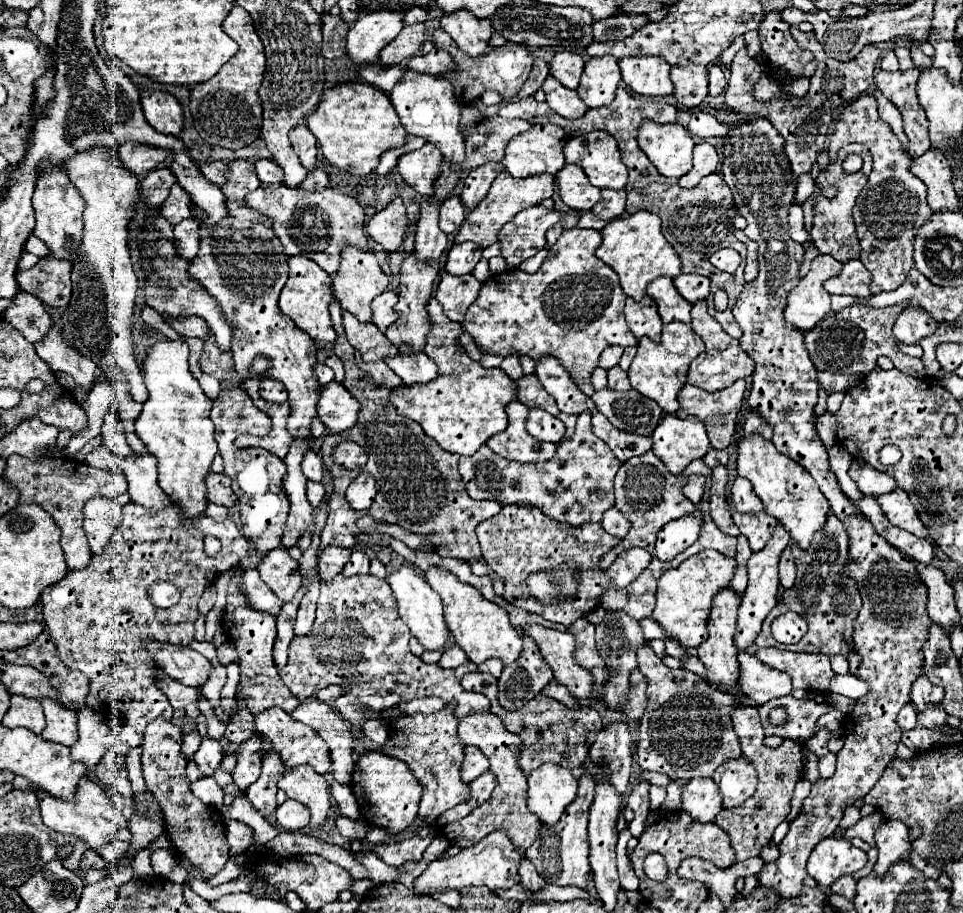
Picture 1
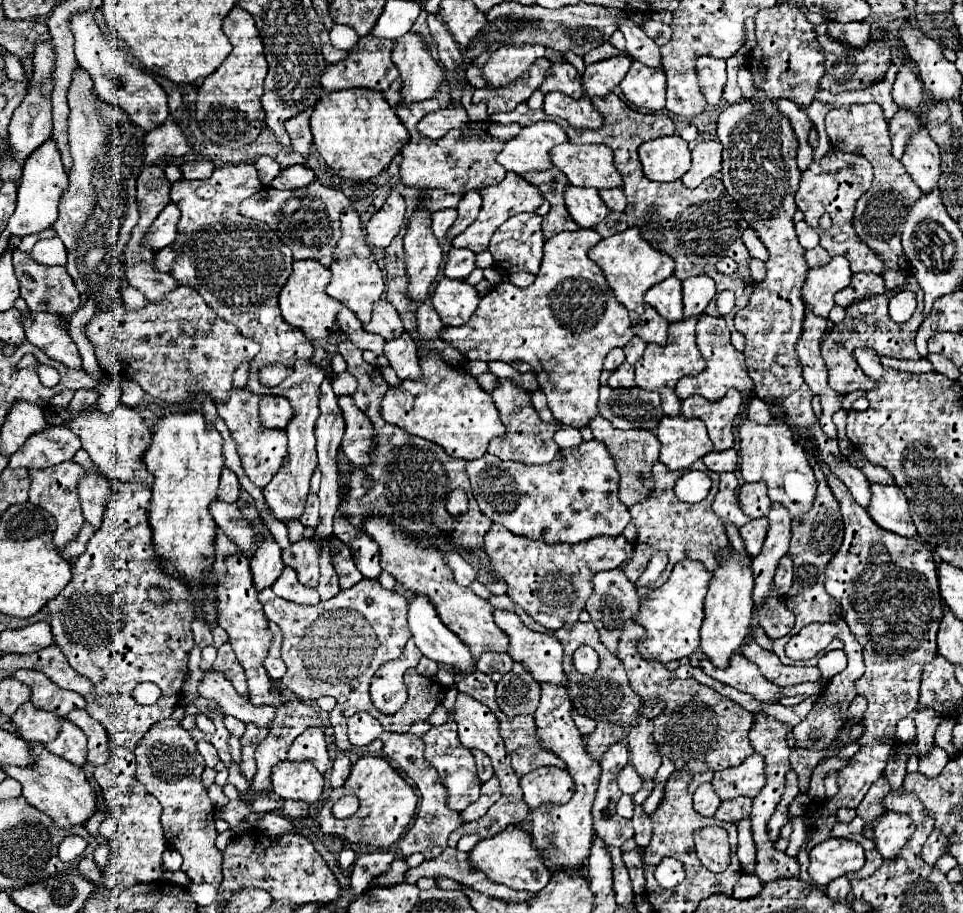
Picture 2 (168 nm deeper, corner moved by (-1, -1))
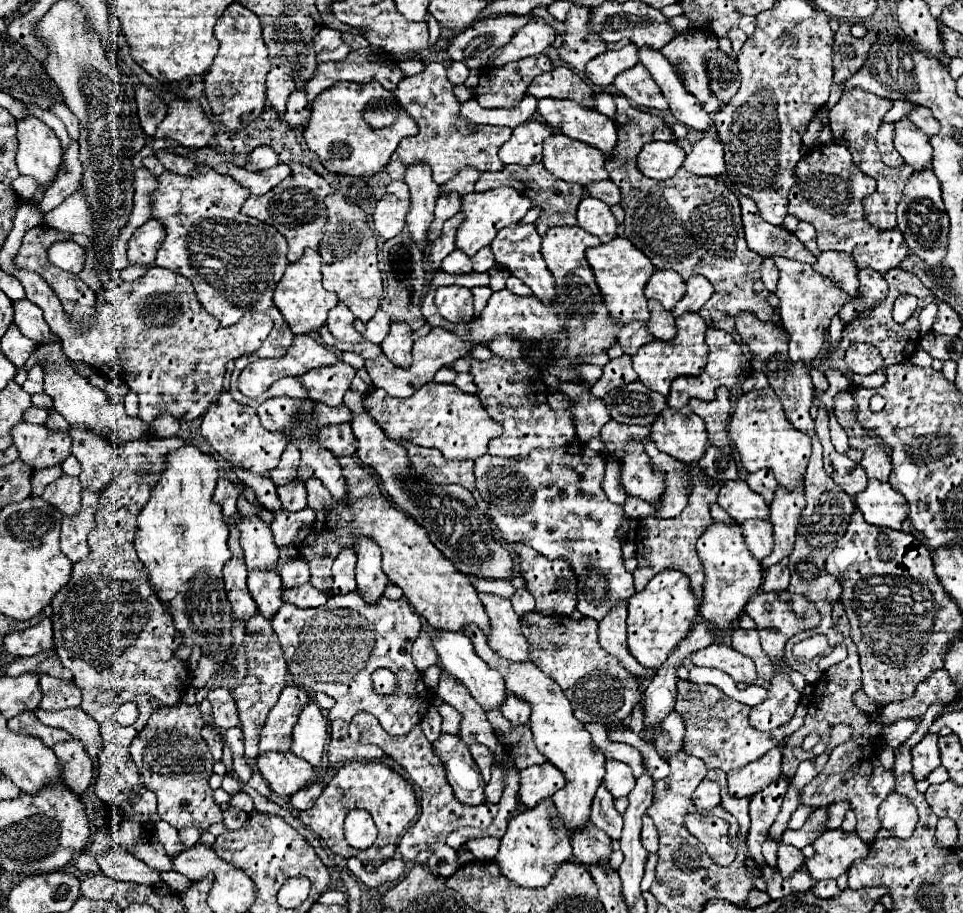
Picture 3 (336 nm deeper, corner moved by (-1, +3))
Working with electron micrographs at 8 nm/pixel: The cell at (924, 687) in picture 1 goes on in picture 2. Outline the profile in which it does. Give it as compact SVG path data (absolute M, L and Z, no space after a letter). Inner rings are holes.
M923 708L923 710L915 710L915 726L917 726L917 744L919 744L919 750L915 752L917 756L923 756L931 750L933 746L933 734L935 734L935 728L939 726L941 722L941 716L931 710L931 708Z

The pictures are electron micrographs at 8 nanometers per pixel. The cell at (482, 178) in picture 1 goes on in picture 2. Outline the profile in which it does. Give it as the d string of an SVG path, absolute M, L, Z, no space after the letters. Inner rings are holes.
M469 190L469 192L465 192L463 200L461 200L459 206L457 206L459 218L457 218L455 224L449 228L447 236L449 236L449 238L455 238L457 234L461 234L461 232L477 218L479 210L481 210L481 194L479 194L479 190Z

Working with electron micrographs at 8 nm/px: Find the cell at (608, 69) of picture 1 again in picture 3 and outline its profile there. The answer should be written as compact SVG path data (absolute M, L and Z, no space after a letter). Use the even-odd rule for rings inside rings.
M627 44L621 50L607 50L599 56L595 56L585 70L585 76L589 78L591 84L597 86L609 86L613 84L615 76L633 68L639 62L637 48L633 44Z

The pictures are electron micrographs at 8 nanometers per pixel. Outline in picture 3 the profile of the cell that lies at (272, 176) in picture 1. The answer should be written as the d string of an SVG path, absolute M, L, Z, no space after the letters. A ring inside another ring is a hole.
M261 146L261 148L255 148L249 156L247 156L247 164L245 168L249 172L259 172L259 170L267 170L267 168L273 168L277 166L279 160L277 160L277 154L275 150L267 148L267 146Z

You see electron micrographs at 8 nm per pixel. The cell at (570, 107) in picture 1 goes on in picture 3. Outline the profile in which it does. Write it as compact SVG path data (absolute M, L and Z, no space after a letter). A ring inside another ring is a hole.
M541 98L537 102L537 112L547 124L559 128L561 134L585 142L597 148L605 158L611 158L617 142L617 128L607 116L583 108L573 100L553 98Z

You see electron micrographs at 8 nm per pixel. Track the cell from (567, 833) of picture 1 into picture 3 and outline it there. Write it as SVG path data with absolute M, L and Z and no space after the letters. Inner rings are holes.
M465 626L463 632L469 634L471 644L475 652L479 654L479 658L503 674L507 690L515 694L517 698L531 704L529 726L533 732L533 742L537 750L545 754L547 760L561 770L561 774L565 774L565 782L567 782L565 788L561 788L559 792L551 796L551 800L555 802L561 814L561 820L567 824L571 832L585 826L589 822L589 812L591 812L595 790L603 782L603 774L605 774L603 752L591 742L591 736L585 730L585 726L573 716L571 704L567 696L563 694L563 690L559 690L559 686L551 678L547 678L547 674L543 674L539 666L535 666L533 662L511 662L511 660L501 658L499 654L495 654L495 650L489 648L487 636L477 626Z

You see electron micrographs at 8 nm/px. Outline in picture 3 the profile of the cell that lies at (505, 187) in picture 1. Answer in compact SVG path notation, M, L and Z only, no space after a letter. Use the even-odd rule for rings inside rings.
M501 186L501 188L495 188L495 190L481 192L481 194L475 194L475 192L467 194L467 198L461 198L461 212L463 212L465 218L463 218L463 226L459 226L459 230L457 230L455 246L459 250L463 250L467 256L477 254L481 248L489 246L493 242L495 234L501 228L519 222L531 206L533 204L531 204L529 198L525 198L515 188L509 188L509 186Z

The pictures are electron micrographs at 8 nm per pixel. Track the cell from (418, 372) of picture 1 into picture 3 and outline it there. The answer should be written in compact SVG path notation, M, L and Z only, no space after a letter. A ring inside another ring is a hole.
M393 322L389 336L379 344L383 354L395 366L401 366L401 368L411 366L411 346L413 346L411 334L413 330L405 322Z

